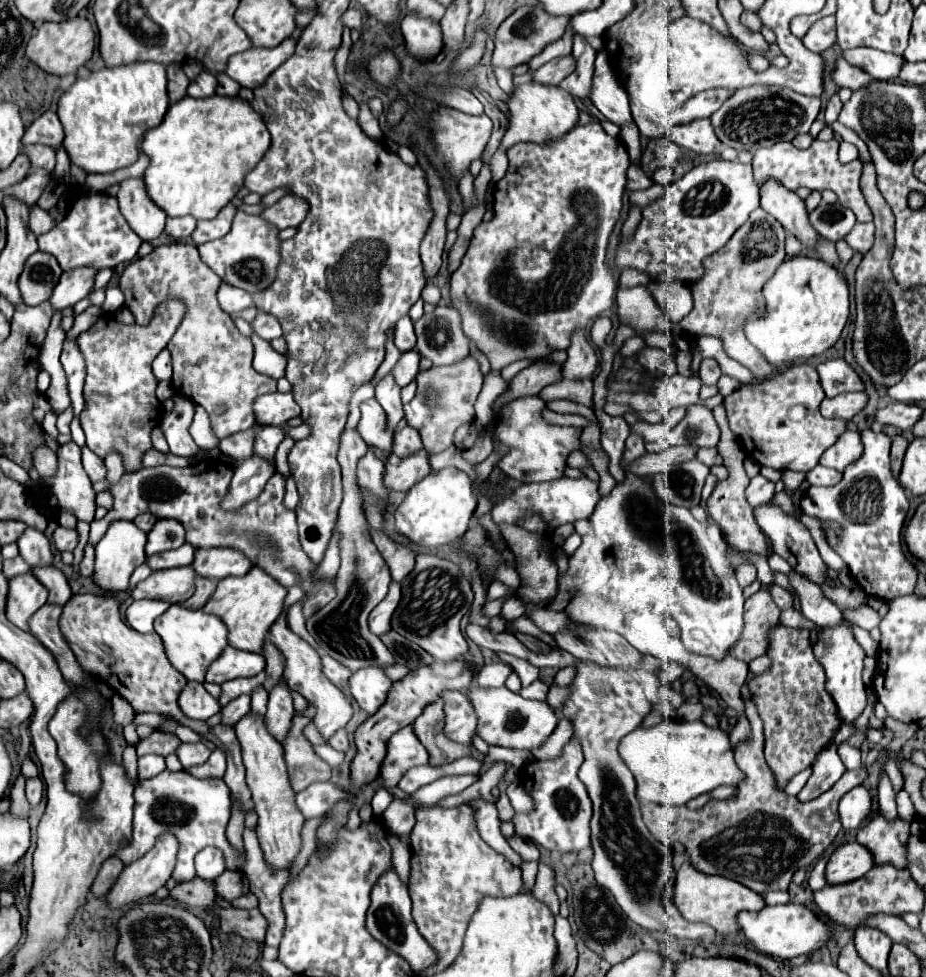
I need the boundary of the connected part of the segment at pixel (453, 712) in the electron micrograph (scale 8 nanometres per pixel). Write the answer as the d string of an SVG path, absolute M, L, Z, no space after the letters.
M447 690L441 698L445 700L445 736L453 742L471 746L477 722L469 700L457 690Z

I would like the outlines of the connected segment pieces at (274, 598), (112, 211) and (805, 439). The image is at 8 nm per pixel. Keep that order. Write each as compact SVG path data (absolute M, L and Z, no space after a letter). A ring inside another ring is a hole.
M255 566L241 578L229 576L219 580L215 592L201 610L205 614L215 614L225 622L225 626L229 628L229 644L233 648L245 652L261 652L271 624L279 618L283 610L285 594L287 590L279 582L275 582L273 578L269 578L269 574L265 574L265 570Z
M83 192L81 198L73 202L65 220L39 236L37 242L41 252L53 254L63 270L73 270L77 266L93 266L97 270L103 270L131 262L143 240L129 228L125 218L121 218L117 198Z
M813 364L795 366L781 376L767 380L765 384L743 386L725 398L725 408L729 416L729 428L741 440L747 456L761 466L771 466L775 470L801 470L809 472L819 464L821 454L837 442L837 438L847 430L847 420L833 418L827 420L819 414L819 404L825 392L819 382L819 374ZM793 404L803 404L809 414L803 422L793 422L787 418L787 410Z

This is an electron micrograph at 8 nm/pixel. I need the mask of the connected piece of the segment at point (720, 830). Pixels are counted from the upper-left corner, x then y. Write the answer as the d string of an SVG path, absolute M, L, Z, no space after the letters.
M753 704L747 706L747 718L753 728L753 738L741 744L735 752L737 766L747 772L747 780L739 784L737 796L723 804L707 804L701 810L647 806L647 826L667 846L679 842L685 846L691 864L705 874L719 874L733 878L743 886L765 890L787 890L791 876L799 868L809 868L813 860L835 840L841 830L837 804L845 792L867 778L867 770L847 770L841 780L811 802L799 802L795 796L773 790L773 772L763 758L763 722Z

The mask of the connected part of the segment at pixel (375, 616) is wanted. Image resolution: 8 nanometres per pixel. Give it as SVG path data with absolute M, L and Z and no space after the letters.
M391 582L387 596L373 608L373 612L369 616L369 628L373 630L373 634L381 636L391 630L391 616L397 608L399 600L401 600L401 584Z

